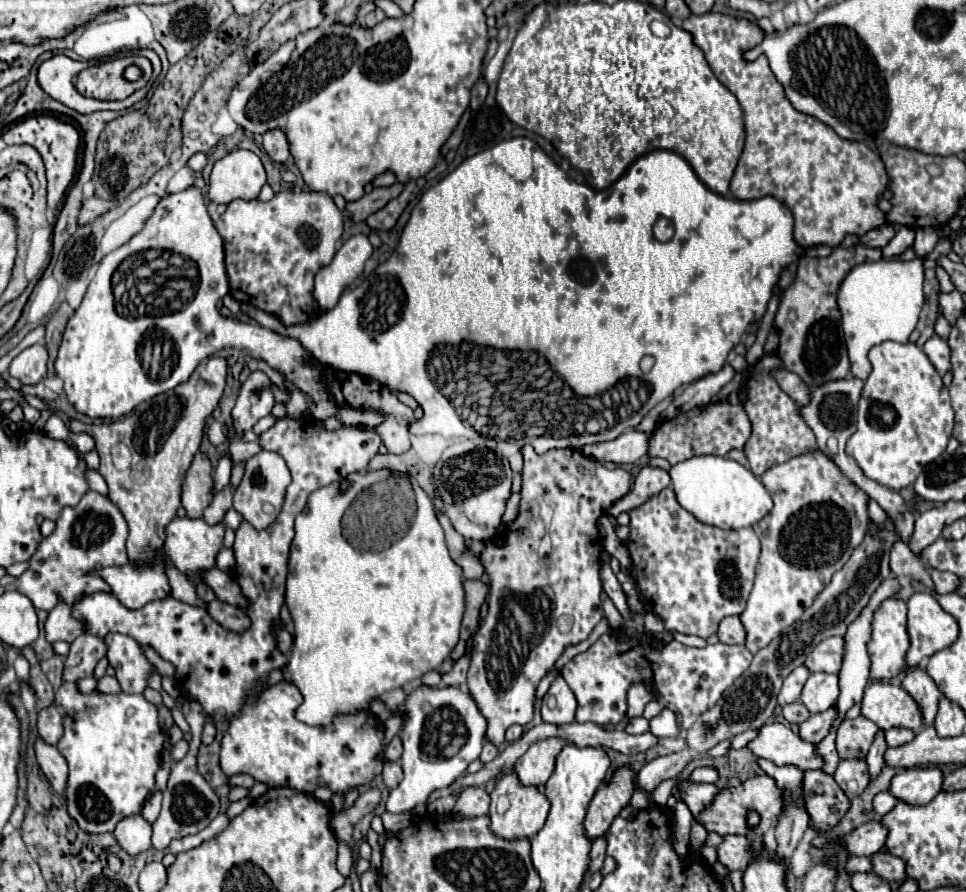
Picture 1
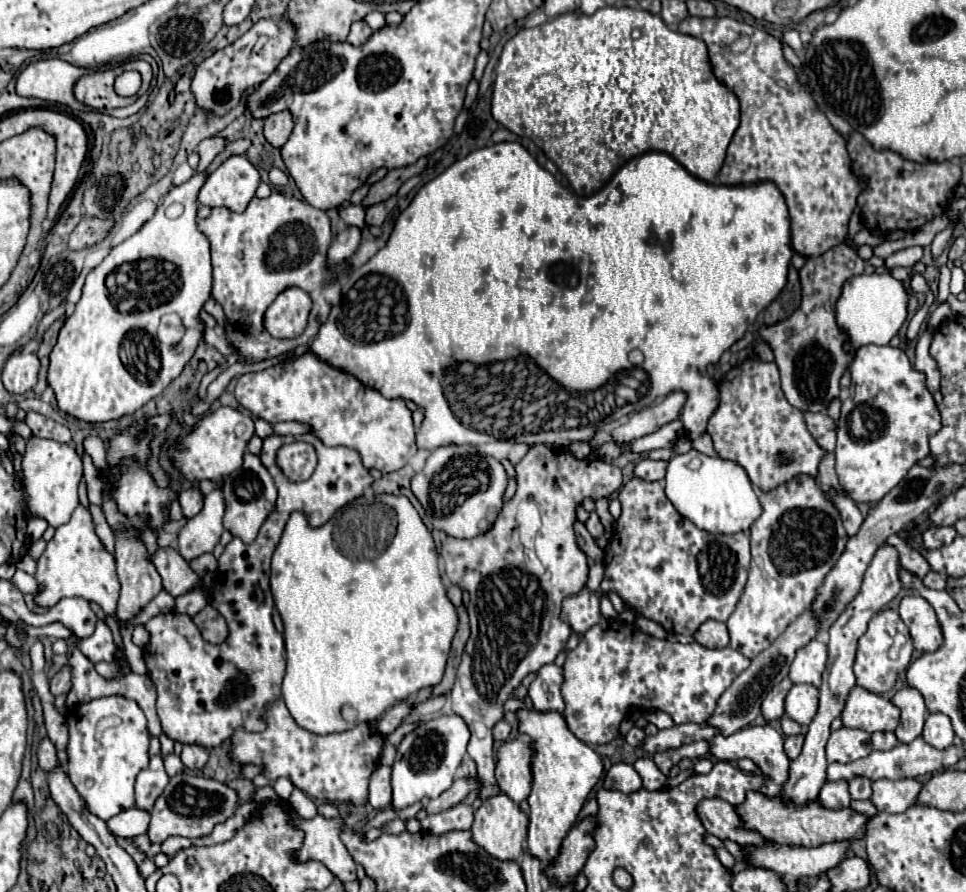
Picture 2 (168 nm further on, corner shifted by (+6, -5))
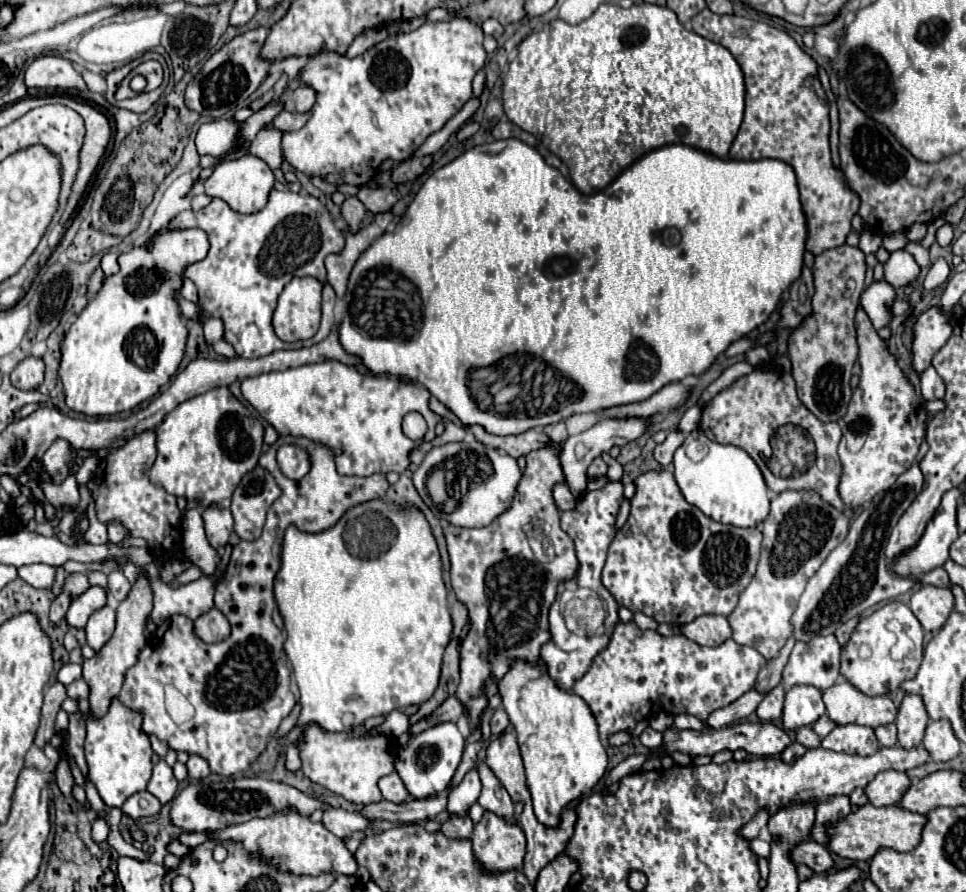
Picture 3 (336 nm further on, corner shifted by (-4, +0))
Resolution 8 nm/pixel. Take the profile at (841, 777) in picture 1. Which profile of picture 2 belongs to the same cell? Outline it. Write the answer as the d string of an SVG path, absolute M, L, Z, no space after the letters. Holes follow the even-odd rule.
M845 781L825 783L823 789L819 791L817 799L827 809L843 809L843 807L849 807L849 803L851 803L851 797L849 797Z

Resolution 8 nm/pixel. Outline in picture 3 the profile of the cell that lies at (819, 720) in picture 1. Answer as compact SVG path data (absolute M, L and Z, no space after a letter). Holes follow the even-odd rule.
M793 742L793 744L789 744L789 746L785 748L785 752L781 754L781 758L783 758L783 760L795 760L795 758L803 756L805 752L807 752L807 748L805 748L803 744L799 744L799 742Z

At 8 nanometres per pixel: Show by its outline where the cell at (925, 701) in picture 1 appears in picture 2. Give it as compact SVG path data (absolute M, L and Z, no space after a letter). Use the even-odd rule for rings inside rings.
M903 687L893 695L891 703L901 709L901 719L895 729L895 737L899 743L911 743L915 737L921 735L927 717L923 695L917 689Z

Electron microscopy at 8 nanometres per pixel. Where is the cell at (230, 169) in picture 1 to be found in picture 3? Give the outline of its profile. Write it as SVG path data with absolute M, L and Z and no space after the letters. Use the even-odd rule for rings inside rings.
M245 154L237 160L221 162L219 166L215 166L213 174L203 182L203 186L211 198L219 198L219 200L227 202L233 210L237 210L241 214L253 214L265 206L265 200L273 188L273 182L275 182L275 176L273 176L271 168L261 158L257 158L253 154Z

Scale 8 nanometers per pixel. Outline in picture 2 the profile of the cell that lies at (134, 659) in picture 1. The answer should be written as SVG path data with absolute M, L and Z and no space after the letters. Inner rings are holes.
M101 619L97 621L95 631L91 633L91 637L81 639L77 643L77 647L93 663L97 663L97 661L113 661L113 655L115 655L115 643L113 643L111 629Z

